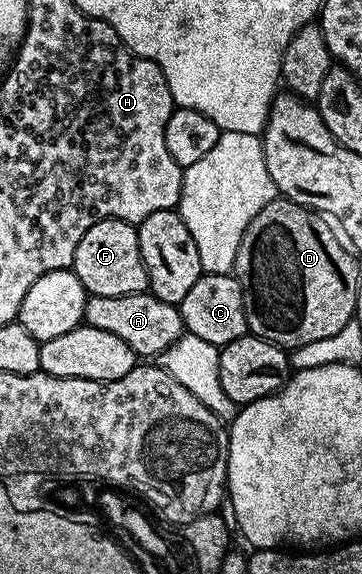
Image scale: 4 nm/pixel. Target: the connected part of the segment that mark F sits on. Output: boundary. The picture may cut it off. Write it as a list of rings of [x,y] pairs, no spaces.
[[[104,218],[87,228],[83,240],[79,240],[79,248],[75,248],[71,269],[89,296],[131,296],[149,290],[147,268],[139,252],[137,226],[118,218]]]

